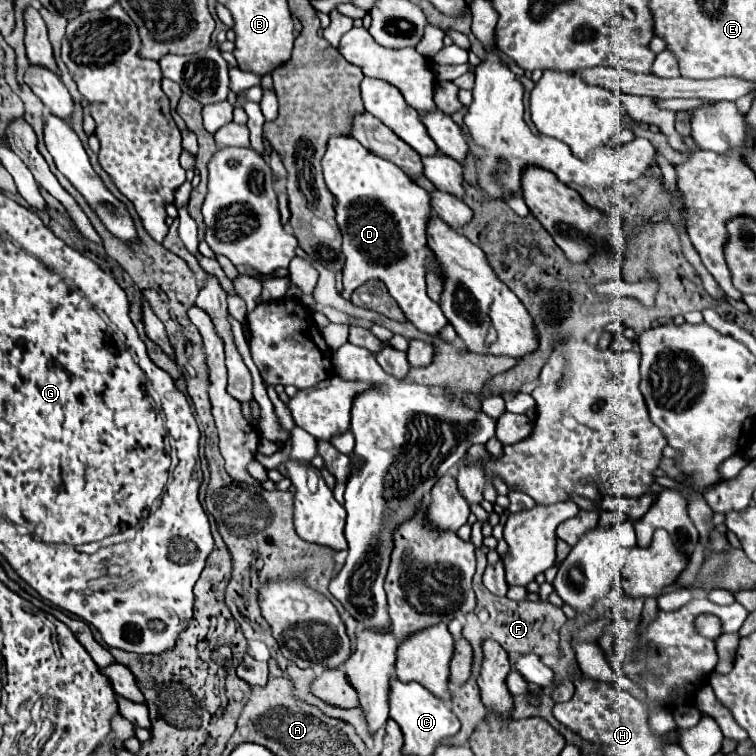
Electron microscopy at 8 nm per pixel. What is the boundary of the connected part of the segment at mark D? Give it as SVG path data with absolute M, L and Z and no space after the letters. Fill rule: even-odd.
M331 136L323 156L323 176L335 196L337 222L343 232L343 292L345 300L367 280L383 280L389 294L421 332L439 334L447 324L439 304L427 296L425 272L433 268L433 252L427 248L429 194L417 186L393 162L371 154L351 136Z

